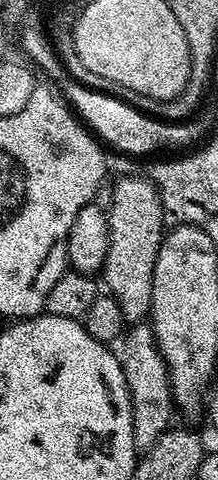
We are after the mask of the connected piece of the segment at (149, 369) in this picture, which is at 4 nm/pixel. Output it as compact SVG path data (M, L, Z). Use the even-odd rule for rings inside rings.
M143 320L127 325L120 339L120 361L124 380L127 384L127 392L130 394L132 436L134 437L134 448L139 452L144 452L160 440L160 436L171 425L170 412L175 409L174 398L170 395L170 374L166 370L166 361L160 356L158 345L154 339L154 329L150 327L149 321Z

